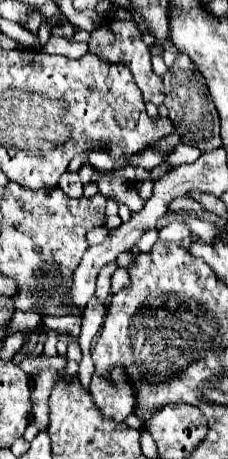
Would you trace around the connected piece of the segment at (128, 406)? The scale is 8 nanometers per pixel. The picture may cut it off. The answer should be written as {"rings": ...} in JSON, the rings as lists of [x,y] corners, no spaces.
{"rings":[[[114,368],[110,372],[110,380],[112,382],[106,382],[102,376],[94,374],[90,396],[104,418],[122,422],[134,410],[134,390],[126,382],[122,368]]]}

